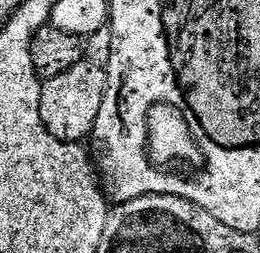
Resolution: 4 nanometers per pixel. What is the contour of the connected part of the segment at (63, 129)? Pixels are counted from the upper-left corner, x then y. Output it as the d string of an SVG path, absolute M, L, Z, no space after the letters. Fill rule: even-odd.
M88 58L78 62L78 66L70 66L70 70L66 70L62 74L47 77L42 84L42 102L40 103L42 122L46 126L46 130L50 134L54 134L54 138L59 140L69 142L87 141L87 136L91 137L93 135L92 127L98 118L98 112L102 110L102 102L106 98L107 89L107 71L103 67L99 68L98 65L91 64L91 59Z

